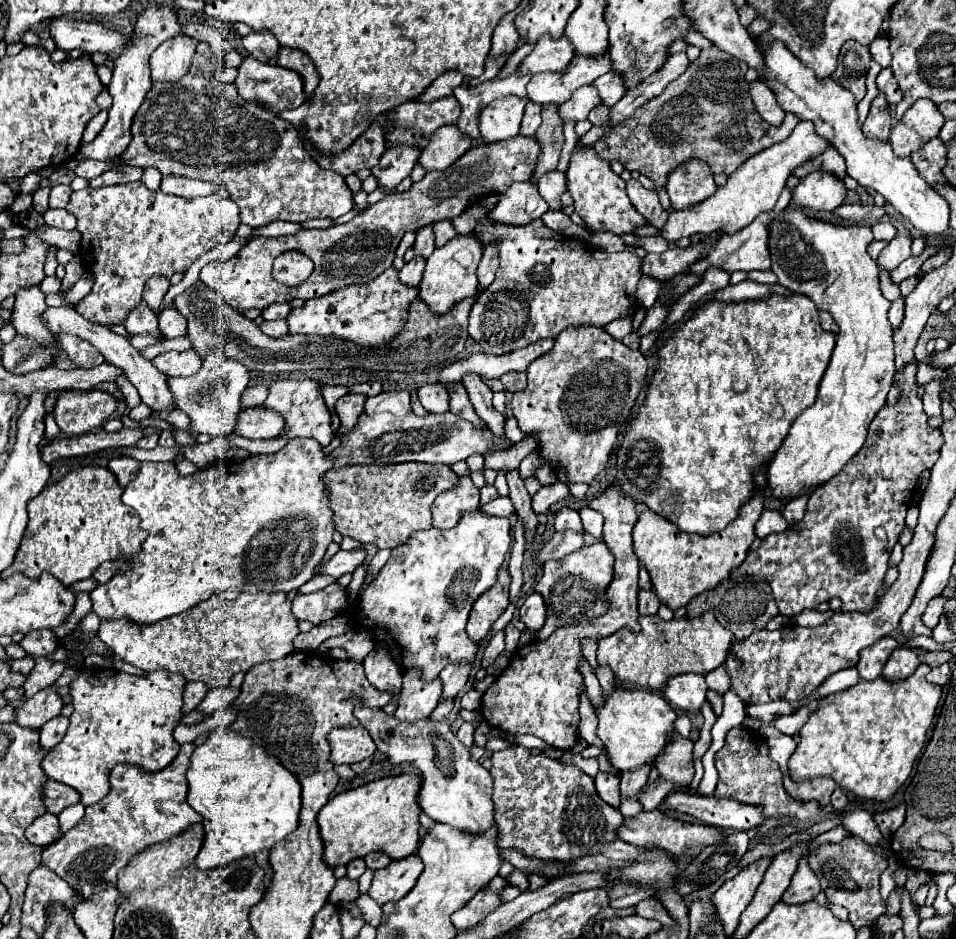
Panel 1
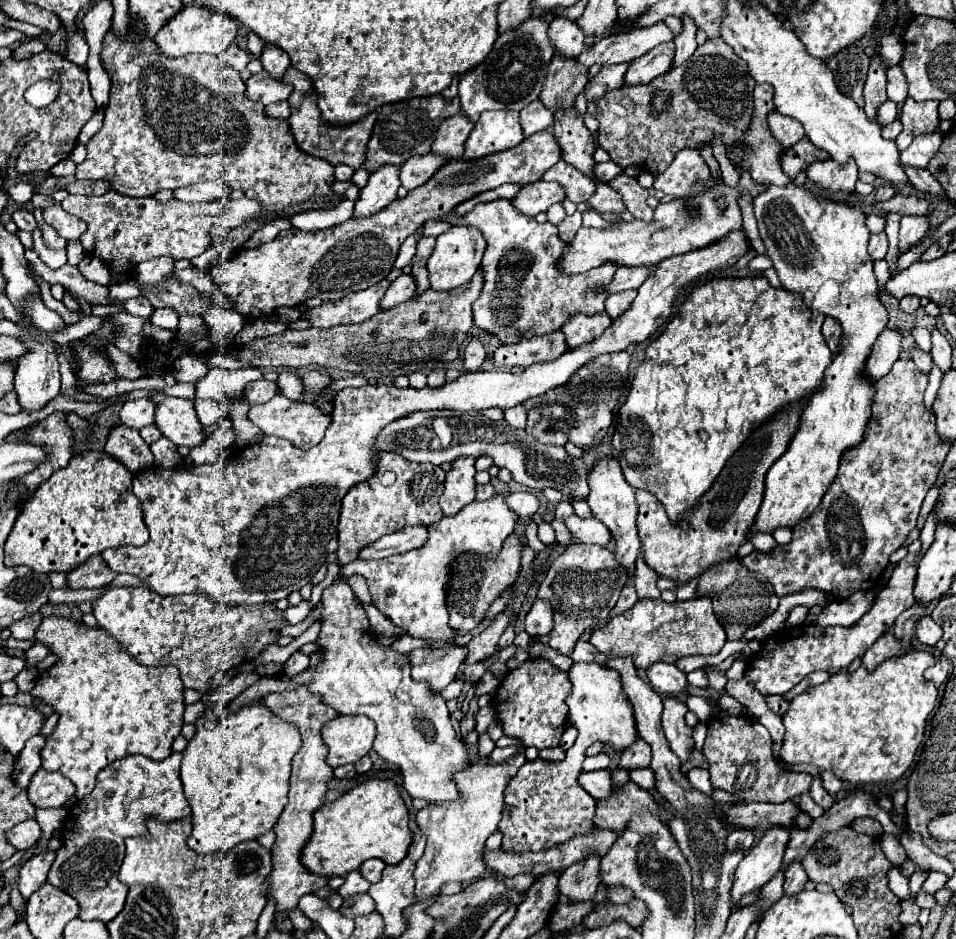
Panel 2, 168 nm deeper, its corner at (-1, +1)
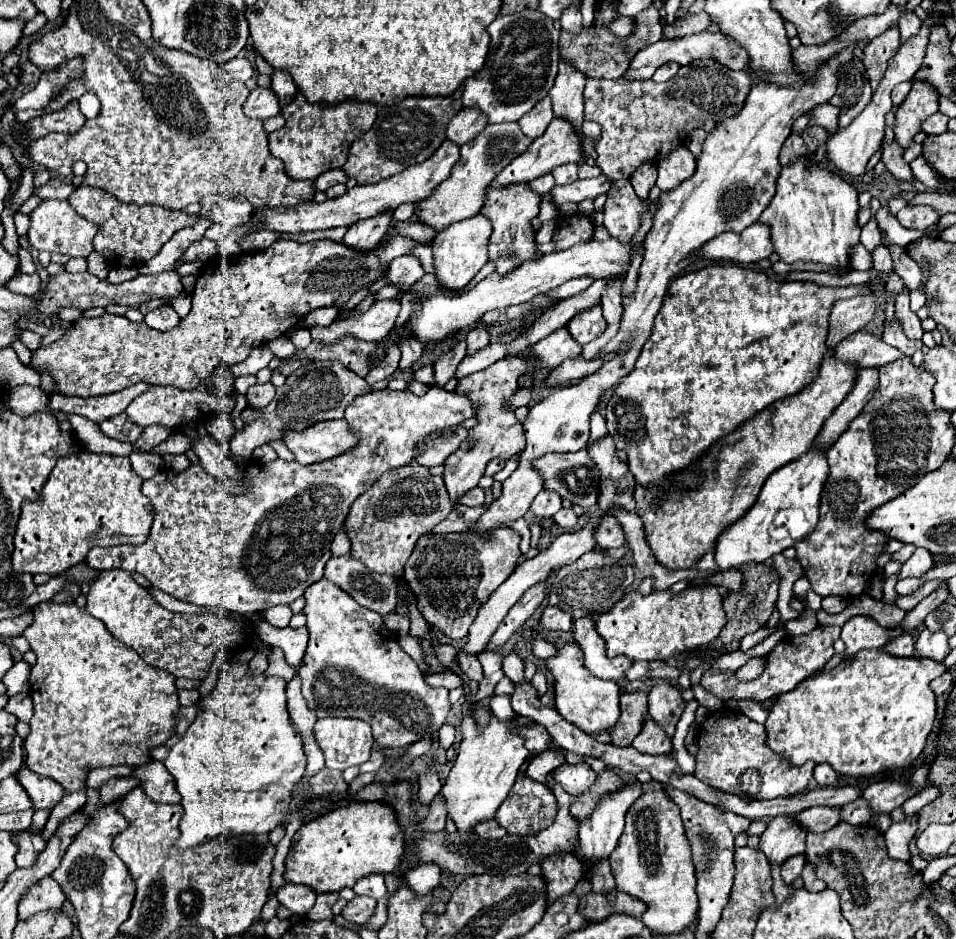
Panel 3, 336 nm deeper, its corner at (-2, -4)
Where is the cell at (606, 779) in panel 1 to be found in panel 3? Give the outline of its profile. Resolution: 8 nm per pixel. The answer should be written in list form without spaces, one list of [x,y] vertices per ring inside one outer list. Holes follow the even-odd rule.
[[[561,764],[555,770],[555,780],[557,784],[561,784],[565,788],[565,792],[569,792],[571,796],[583,794],[585,790],[589,790],[589,786],[597,780],[597,774],[593,772],[593,768],[589,764]]]

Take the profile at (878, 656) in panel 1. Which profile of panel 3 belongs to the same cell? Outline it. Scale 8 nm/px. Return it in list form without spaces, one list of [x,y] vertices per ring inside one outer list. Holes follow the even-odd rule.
[[[901,634],[893,640],[889,640],[883,646],[885,652],[889,652],[891,656],[913,656],[913,636],[911,634]]]

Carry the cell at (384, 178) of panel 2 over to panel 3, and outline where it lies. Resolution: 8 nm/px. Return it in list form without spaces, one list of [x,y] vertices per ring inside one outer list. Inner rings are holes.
[[[385,208],[373,218],[365,218],[365,220],[359,220],[359,222],[347,226],[343,242],[347,246],[359,248],[359,250],[371,250],[387,234],[387,230],[391,228],[391,220],[393,220],[393,212],[389,208]]]

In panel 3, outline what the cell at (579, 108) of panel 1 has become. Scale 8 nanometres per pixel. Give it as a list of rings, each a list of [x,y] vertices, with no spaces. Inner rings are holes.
[[[699,32],[699,34],[691,34],[685,38],[675,38],[669,42],[655,42],[649,44],[647,48],[639,50],[635,54],[635,58],[631,60],[627,72],[625,72],[625,80],[647,80],[653,76],[653,72],[665,64],[665,62],[677,62],[677,64],[689,64],[697,58],[717,58],[719,62],[725,62],[725,66],[735,68],[735,70],[743,70],[745,68],[745,50],[741,50],[741,46],[737,46],[735,42],[725,42],[725,38],[721,38],[721,32]]]

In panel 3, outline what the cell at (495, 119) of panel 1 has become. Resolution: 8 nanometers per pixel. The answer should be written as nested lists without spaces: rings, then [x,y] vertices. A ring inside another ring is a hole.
[[[507,122],[507,124],[487,124],[485,130],[469,144],[461,146],[461,160],[453,166],[453,174],[441,184],[437,186],[437,190],[433,190],[433,194],[421,202],[417,202],[417,220],[435,226],[437,230],[471,218],[473,214],[477,214],[483,206],[485,200],[485,192],[489,182],[513,160],[517,158],[521,152],[527,150],[527,146],[531,144],[531,138],[527,138],[517,122]]]

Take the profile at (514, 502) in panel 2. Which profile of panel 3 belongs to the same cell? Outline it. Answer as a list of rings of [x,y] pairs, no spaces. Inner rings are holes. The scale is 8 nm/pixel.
[[[547,490],[539,492],[529,510],[539,518],[553,516],[555,512],[561,510],[561,498],[559,498],[559,494],[553,494],[553,492],[547,492]]]

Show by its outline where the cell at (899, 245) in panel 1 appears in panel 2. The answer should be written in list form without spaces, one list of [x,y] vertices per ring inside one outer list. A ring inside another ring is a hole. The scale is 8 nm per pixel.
[[[924,215],[902,217],[902,221],[900,221],[900,247],[908,247],[908,245],[920,241],[926,235],[928,227],[930,227],[930,223],[928,223],[928,217],[924,217]]]

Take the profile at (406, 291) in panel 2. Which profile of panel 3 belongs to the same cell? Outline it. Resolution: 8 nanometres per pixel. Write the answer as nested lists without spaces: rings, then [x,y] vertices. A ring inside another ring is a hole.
[[[401,296],[377,300],[361,318],[357,320],[335,320],[331,326],[315,326],[311,328],[313,340],[321,342],[337,342],[345,334],[353,334],[361,340],[381,340],[395,326],[395,320],[401,310]]]

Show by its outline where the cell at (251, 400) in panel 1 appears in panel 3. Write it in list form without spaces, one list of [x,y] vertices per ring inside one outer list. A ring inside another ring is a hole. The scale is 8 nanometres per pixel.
[[[271,382],[267,384],[255,384],[247,390],[247,402],[253,408],[265,408],[275,398],[275,386]]]

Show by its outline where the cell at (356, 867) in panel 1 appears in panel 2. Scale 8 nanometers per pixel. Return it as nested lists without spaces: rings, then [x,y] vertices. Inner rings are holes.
[[[352,871],[352,873],[346,877],[344,885],[338,889],[338,895],[340,895],[342,899],[348,899],[348,897],[354,897],[354,895],[366,893],[368,887],[370,887],[370,883],[368,883],[358,871]]]

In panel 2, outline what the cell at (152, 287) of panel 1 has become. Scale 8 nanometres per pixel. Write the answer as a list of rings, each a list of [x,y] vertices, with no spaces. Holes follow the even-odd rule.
[[[172,257],[148,259],[136,267],[136,281],[154,285],[154,283],[162,281],[172,271],[174,271],[174,259]]]

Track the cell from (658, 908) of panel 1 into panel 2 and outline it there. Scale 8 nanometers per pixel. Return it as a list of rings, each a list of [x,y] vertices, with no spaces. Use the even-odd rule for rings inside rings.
[[[606,887],[606,897],[612,901],[612,903],[628,903],[630,899],[634,899],[634,895],[624,889],[624,887]]]

